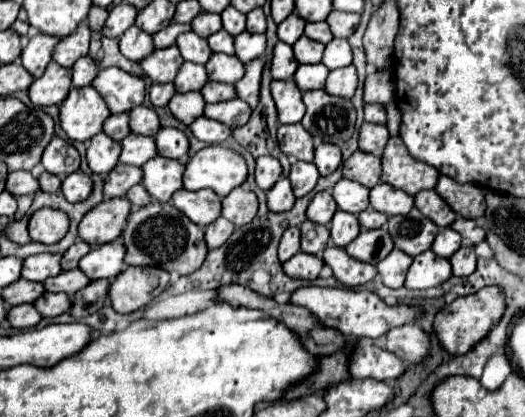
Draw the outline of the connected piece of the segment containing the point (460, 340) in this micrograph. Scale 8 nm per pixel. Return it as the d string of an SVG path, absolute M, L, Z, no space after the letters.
M483 287L481 291L465 297L457 297L453 303L445 305L437 317L435 317L435 331L441 341L441 345L451 353L451 355L465 355L489 329L503 317L505 313L505 295L501 293L499 287Z

